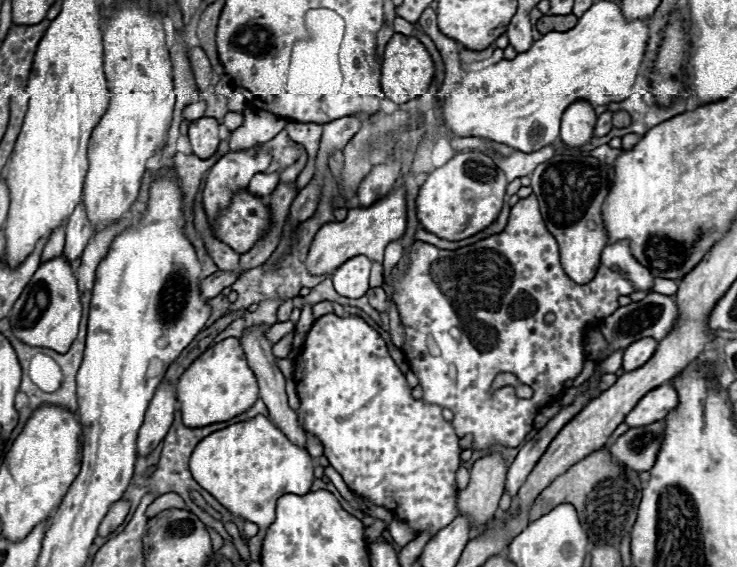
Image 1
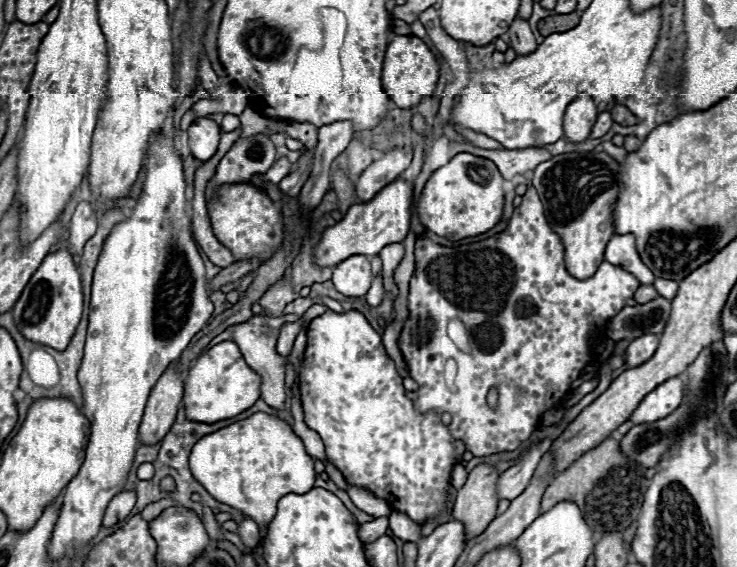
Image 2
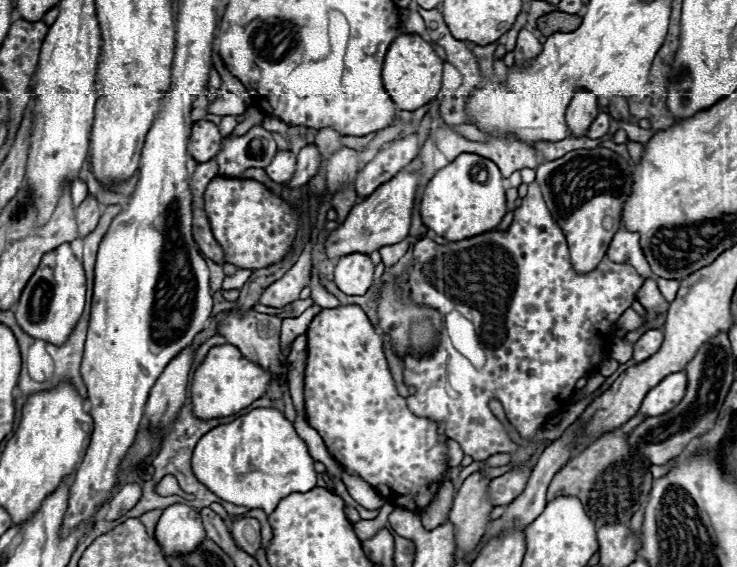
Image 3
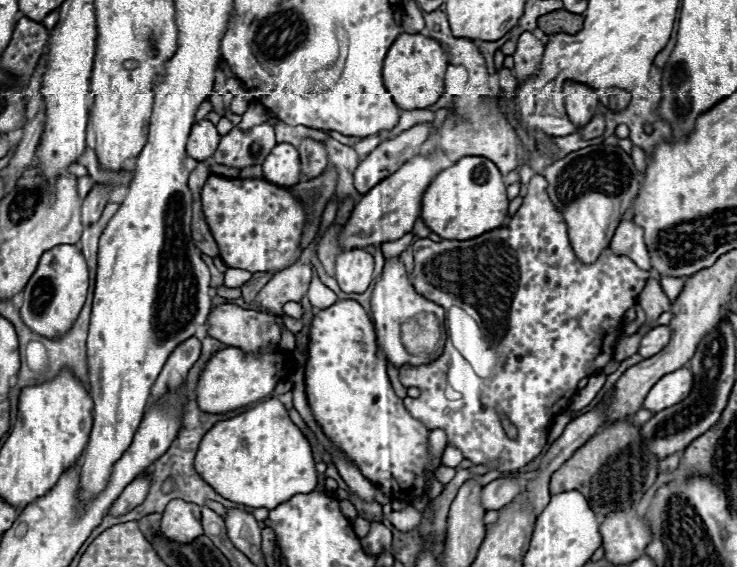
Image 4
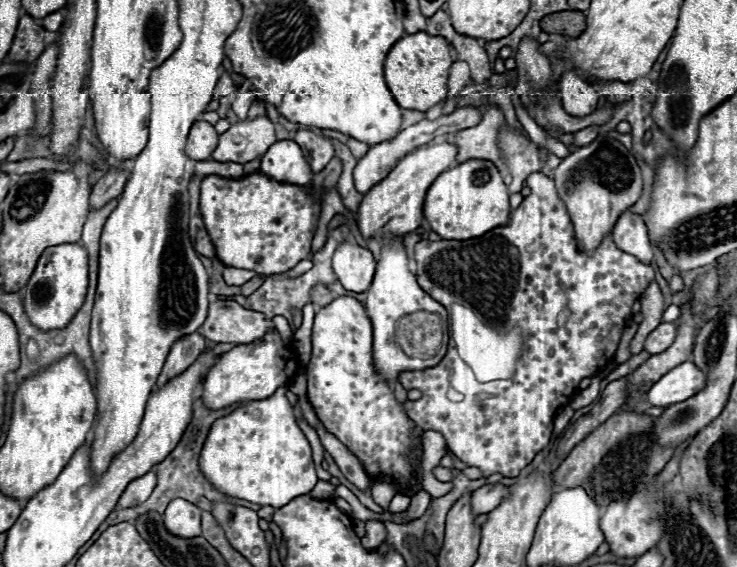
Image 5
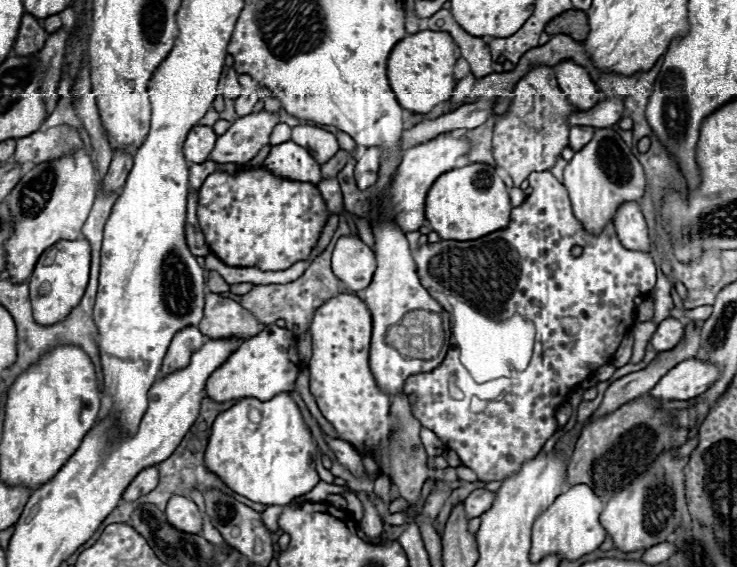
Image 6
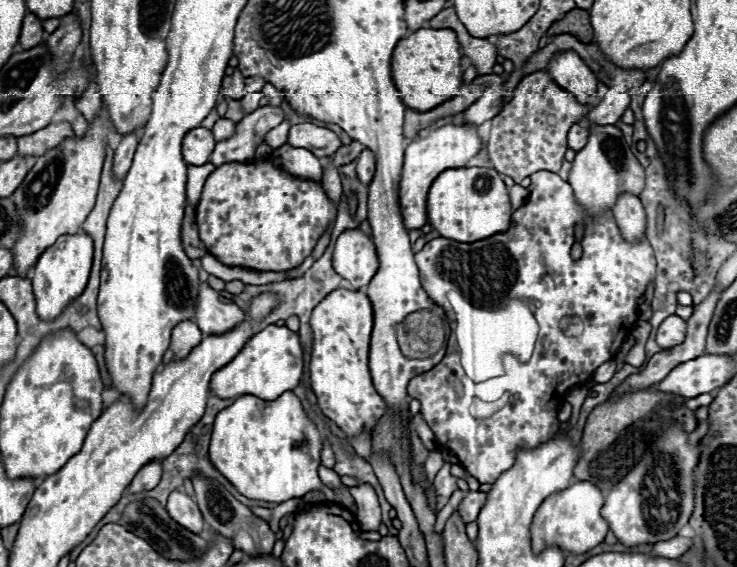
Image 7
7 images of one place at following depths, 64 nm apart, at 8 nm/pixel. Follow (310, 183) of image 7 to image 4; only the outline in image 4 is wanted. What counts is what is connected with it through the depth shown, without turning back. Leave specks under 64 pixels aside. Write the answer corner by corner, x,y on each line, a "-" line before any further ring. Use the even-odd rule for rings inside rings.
210,176
202,188
202,210
210,232
218,244
220,258
230,268
248,272
284,270
298,262
306,210
300,198
286,186
276,186
264,178
224,178

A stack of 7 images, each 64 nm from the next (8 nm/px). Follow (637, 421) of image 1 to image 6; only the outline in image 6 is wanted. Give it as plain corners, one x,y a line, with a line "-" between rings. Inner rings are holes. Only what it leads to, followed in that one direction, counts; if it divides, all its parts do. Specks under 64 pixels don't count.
684,360
676,364
650,390
660,400
690,400
704,394
720,378
720,368
710,360

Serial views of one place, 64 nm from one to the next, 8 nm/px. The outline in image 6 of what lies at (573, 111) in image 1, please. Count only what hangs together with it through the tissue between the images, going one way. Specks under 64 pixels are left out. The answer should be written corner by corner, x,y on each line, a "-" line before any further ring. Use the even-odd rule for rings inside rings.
572,58
562,60
554,66
556,80
564,96
578,108
578,110
590,110
600,102
600,94
586,72
584,66
576,64

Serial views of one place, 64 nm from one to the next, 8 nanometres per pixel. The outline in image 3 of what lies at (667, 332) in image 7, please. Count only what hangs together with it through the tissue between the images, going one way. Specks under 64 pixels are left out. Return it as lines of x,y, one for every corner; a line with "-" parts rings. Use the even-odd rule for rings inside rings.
648,330
640,336
640,340
634,344
634,360
642,362
646,358
650,358
652,354
656,354
656,350
660,350
664,342
664,332
662,330

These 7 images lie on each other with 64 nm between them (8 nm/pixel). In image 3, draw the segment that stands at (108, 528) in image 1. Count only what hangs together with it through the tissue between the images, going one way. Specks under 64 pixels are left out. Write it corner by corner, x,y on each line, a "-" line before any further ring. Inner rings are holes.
138,482
134,484
124,484
118,494
110,500
108,504
108,514
106,514
106,520
116,520
120,516
124,516
128,510
132,510
136,506
136,502
140,500
140,494
142,494
142,486

